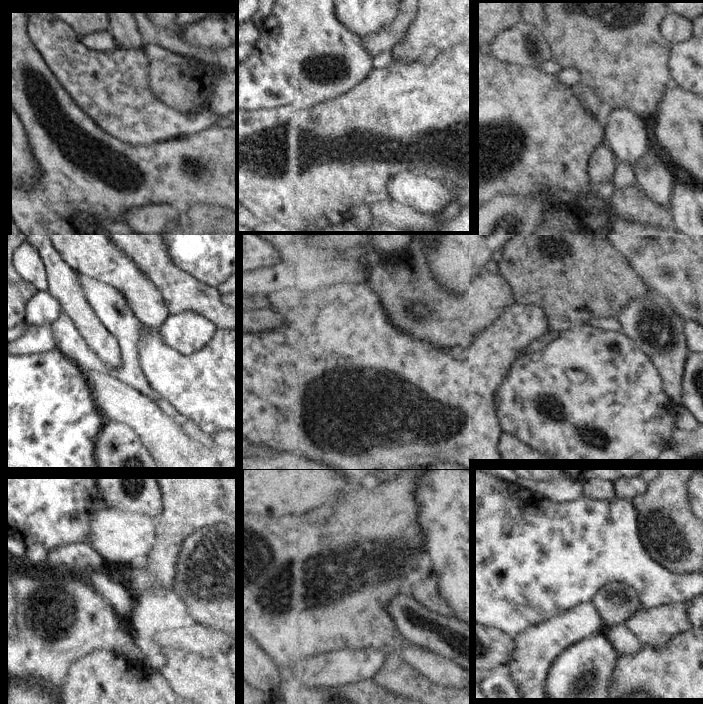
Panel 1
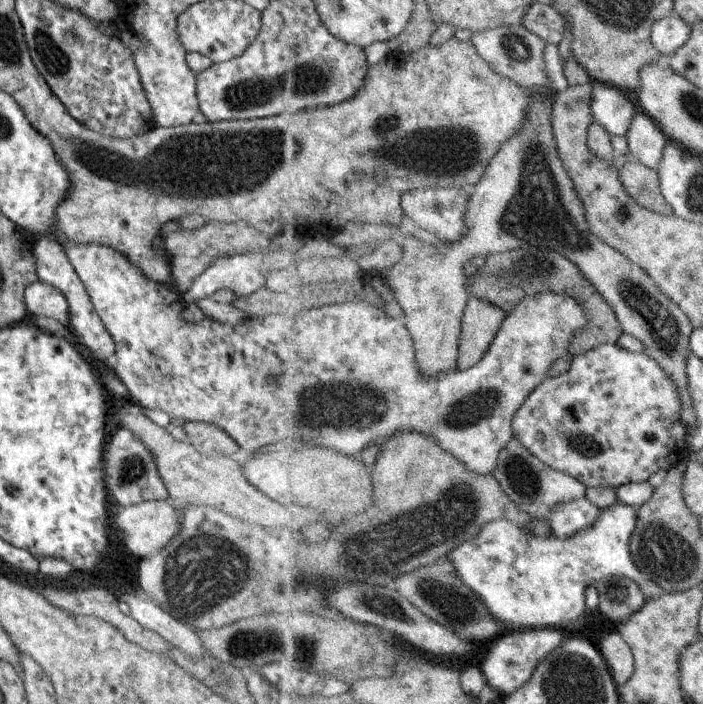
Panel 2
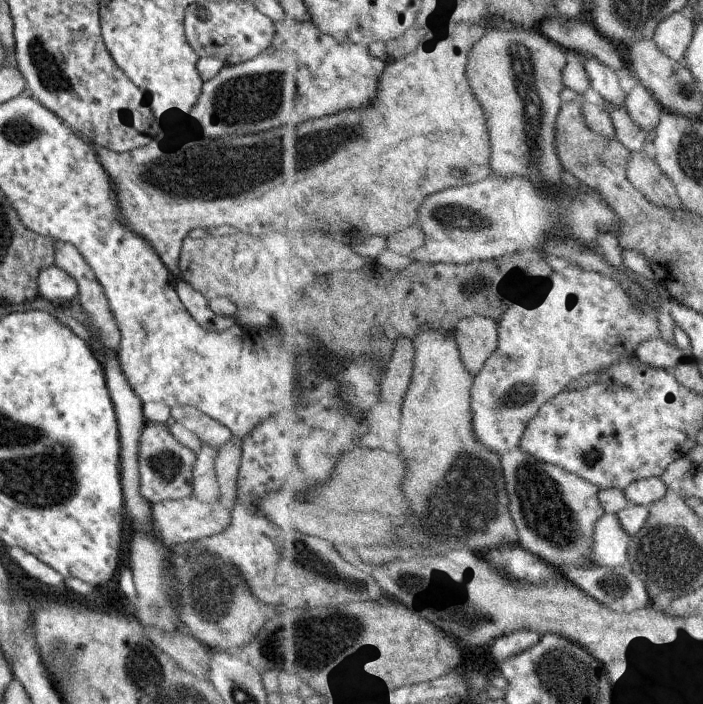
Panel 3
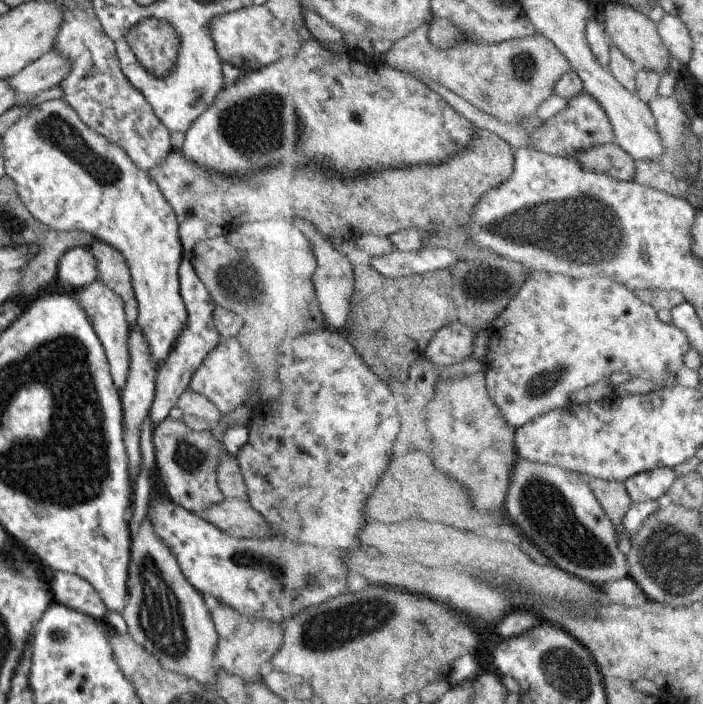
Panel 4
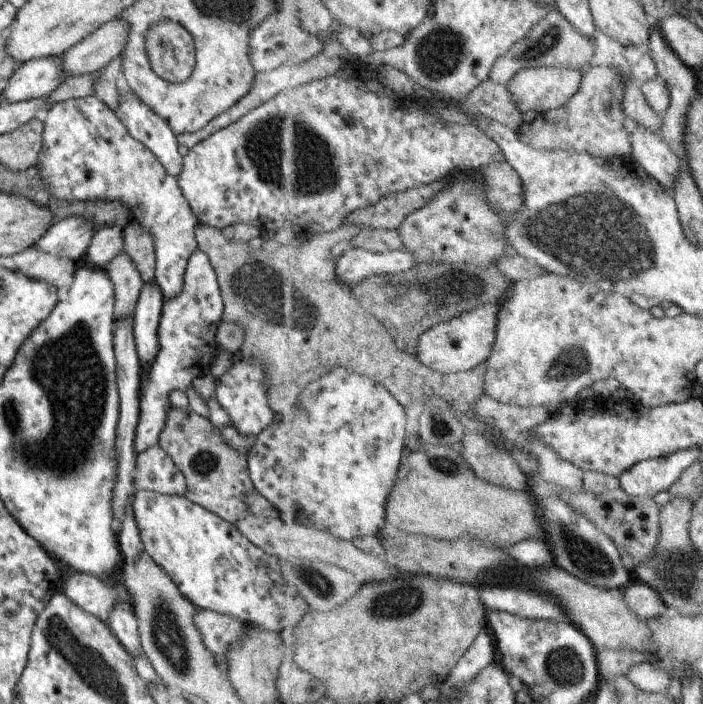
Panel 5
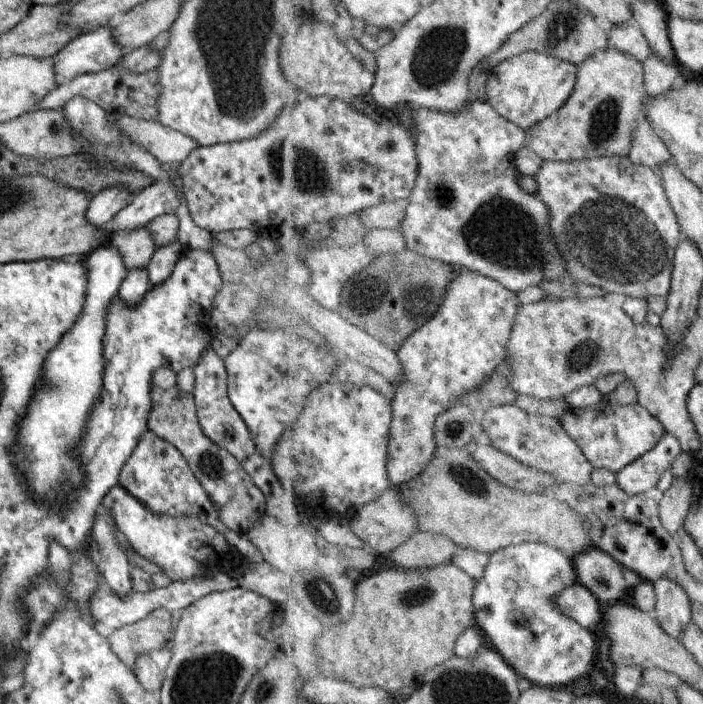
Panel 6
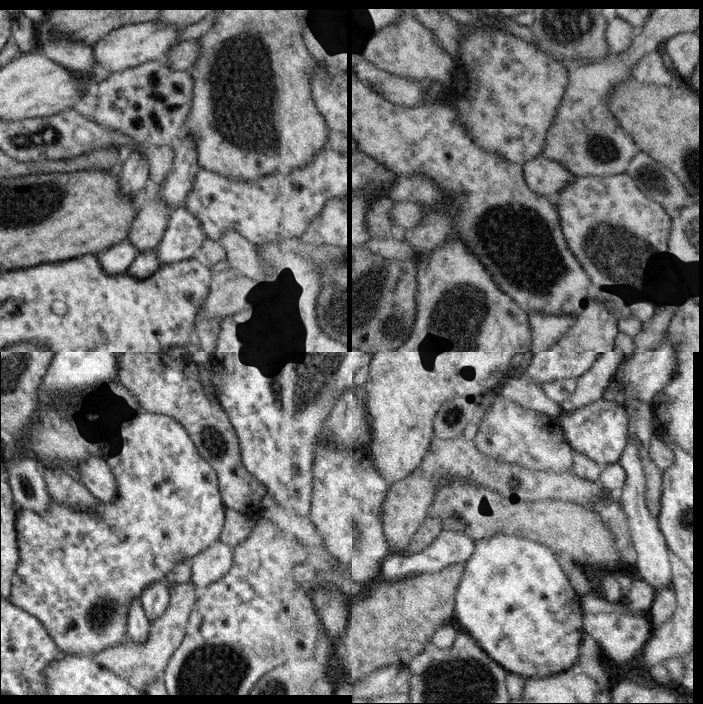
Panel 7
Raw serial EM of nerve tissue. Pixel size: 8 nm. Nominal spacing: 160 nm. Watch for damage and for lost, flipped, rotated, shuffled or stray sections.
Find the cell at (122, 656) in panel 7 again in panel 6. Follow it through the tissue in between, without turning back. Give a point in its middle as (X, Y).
(150, 634)

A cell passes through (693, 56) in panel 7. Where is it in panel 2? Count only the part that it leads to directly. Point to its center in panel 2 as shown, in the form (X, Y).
(670, 35)

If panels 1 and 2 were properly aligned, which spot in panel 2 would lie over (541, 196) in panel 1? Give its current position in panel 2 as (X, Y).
(531, 193)

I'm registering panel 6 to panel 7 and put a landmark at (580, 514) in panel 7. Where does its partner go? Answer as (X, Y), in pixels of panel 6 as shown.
(590, 515)

